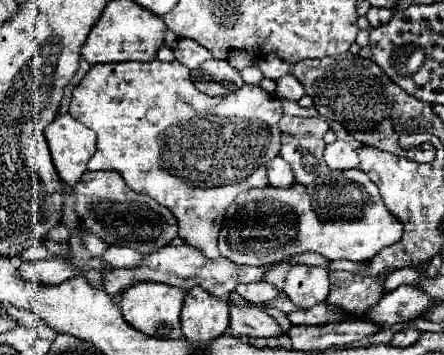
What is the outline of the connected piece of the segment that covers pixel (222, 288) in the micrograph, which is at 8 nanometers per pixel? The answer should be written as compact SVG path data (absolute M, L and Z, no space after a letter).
M167 245L163 249L157 249L155 253L145 255L135 269L111 269L111 271L103 273L103 291L107 295L117 295L119 291L127 289L129 285L153 281L153 283L175 285L181 289L191 289L195 285L201 285L211 295L215 295L219 299L227 299L227 293L231 293L231 289L237 283L251 283L251 281L261 281L261 279L263 279L261 267L235 265L225 257L219 257L219 261L207 261L207 257L203 257L203 253L191 249L189 245L181 245L181 247Z

